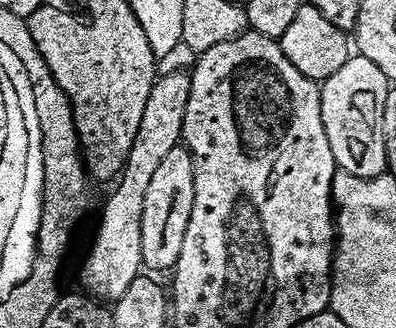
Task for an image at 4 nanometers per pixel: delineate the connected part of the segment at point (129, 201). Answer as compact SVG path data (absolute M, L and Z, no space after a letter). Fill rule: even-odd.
M187 71L159 75L149 90L128 160L122 166L116 188L104 204L98 230L80 272L82 288L99 301L117 301L126 292L130 282L141 273L140 219L145 189L165 154L181 141L184 109L187 108L190 90L190 75Z

